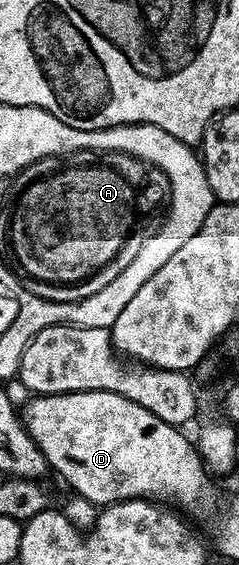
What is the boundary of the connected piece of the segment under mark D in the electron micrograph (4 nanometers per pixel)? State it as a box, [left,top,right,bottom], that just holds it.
[21,391,214,515]

